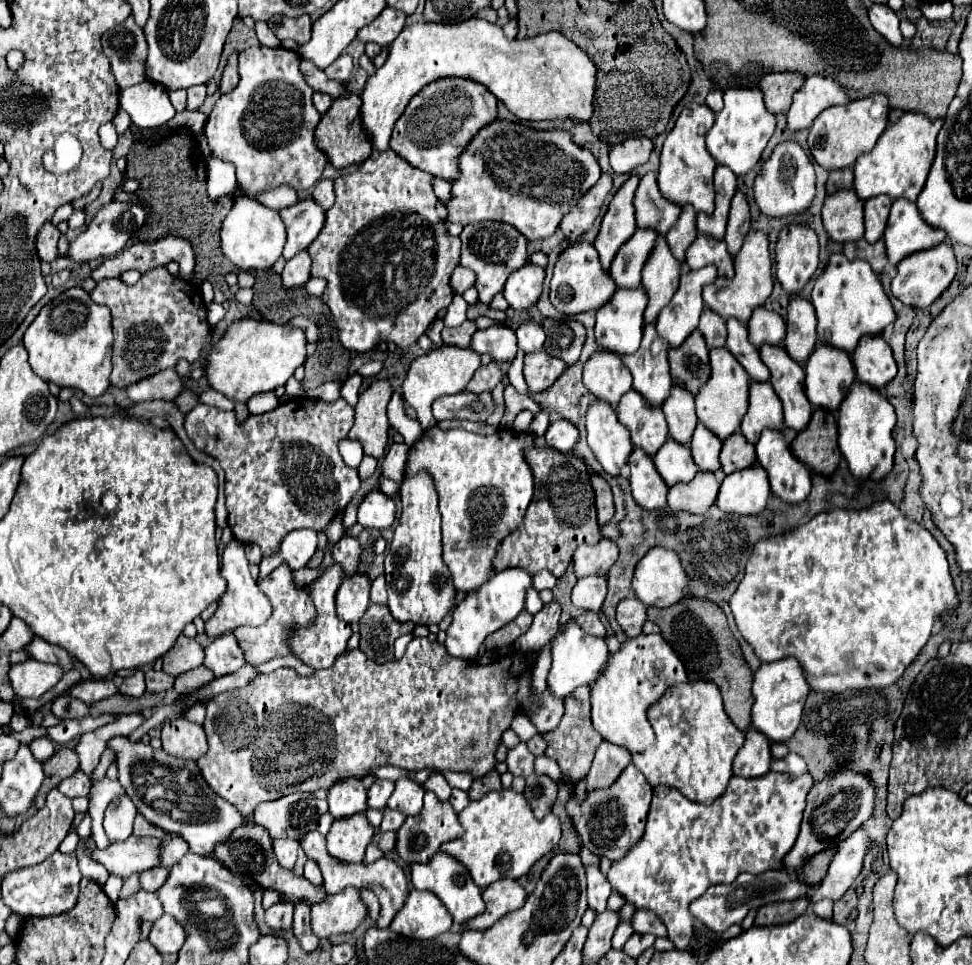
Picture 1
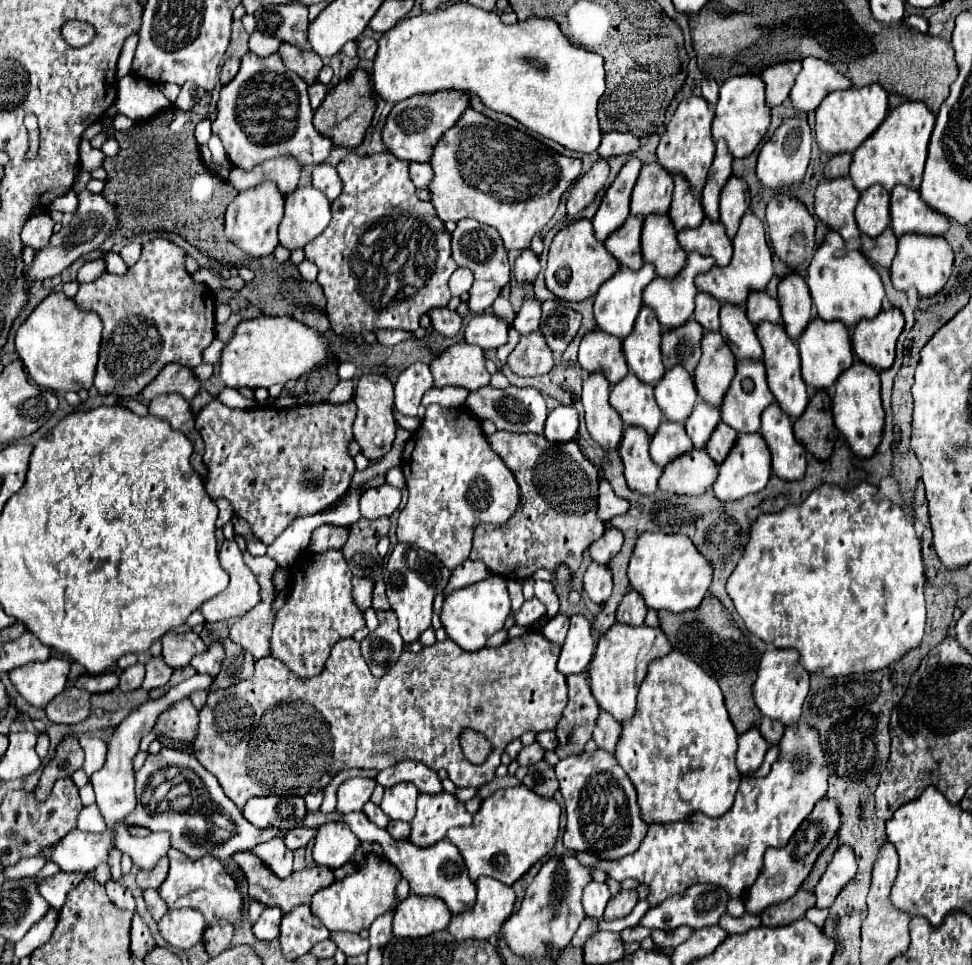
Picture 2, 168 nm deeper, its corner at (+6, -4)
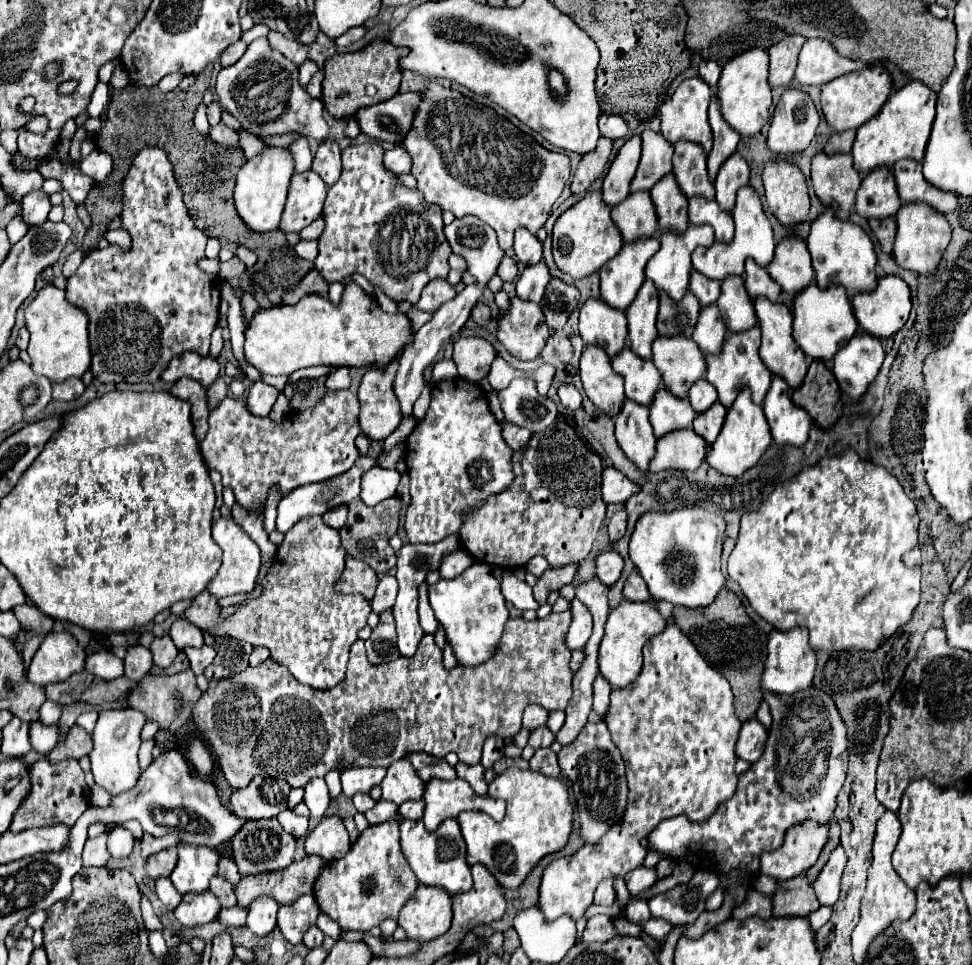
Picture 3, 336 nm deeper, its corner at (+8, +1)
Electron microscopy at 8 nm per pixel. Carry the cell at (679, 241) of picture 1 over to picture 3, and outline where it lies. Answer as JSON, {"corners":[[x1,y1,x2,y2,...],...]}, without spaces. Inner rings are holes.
{"corners":[[677,142,673,154,673,176,685,198,703,196,705,200,715,198,715,188,707,178,705,154,699,144]]}

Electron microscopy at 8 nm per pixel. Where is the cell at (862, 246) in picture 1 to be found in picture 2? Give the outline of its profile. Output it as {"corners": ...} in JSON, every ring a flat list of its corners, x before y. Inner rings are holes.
{"corners":[[887,227,879,237,861,237,861,251,863,255,881,267,891,267,891,261,897,251,897,237,891,227]]}

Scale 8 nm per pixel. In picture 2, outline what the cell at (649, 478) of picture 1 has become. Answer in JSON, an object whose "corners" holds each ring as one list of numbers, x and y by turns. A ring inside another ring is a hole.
{"corners":[[627,427,617,447,625,465,627,485,637,493,653,493,661,477,661,467,649,455,649,439,645,429]]}

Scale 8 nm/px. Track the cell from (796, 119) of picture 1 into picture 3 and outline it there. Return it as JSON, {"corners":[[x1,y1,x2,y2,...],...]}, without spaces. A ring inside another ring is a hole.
{"corners":[[807,40,803,44,803,50,799,54,795,80,807,88,807,86,825,86,829,80,845,76,849,72,863,70,865,64,859,60,849,60,843,56,837,56,835,48,827,40]]}

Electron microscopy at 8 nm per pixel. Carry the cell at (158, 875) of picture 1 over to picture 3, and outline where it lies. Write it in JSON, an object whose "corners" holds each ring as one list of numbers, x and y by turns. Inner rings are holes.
{"corners":[[165,848,165,850,147,858,145,870,147,870,149,878,157,880,161,876,169,876,173,872,175,864,177,864,177,850,175,848]]}

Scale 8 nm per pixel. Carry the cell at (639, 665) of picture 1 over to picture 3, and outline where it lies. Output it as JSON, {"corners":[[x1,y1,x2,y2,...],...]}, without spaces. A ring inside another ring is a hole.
{"corners":[[623,600,615,610,609,612,605,624,605,636,599,646,599,672,611,684,611,688,629,686,641,672,641,650,657,634,667,628,667,622,657,614,651,602,629,602]]}

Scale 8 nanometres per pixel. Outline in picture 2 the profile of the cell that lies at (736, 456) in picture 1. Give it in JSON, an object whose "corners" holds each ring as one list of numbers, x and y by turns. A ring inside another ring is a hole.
{"corners":[[719,423,717,427,715,427,715,431,711,433,711,437,709,437,709,441,707,441,707,453,711,455,711,459,717,463,717,465,721,465,721,461,727,457,727,453,731,451,731,445,735,445,735,435,737,435,737,431,735,429,731,429,727,423]]}

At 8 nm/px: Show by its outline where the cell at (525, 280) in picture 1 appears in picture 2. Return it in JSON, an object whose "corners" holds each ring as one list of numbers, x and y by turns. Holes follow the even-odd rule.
{"corners":[[523,249,515,261,515,279,533,283,535,277,539,275,539,271,541,271,539,257,531,249]]}

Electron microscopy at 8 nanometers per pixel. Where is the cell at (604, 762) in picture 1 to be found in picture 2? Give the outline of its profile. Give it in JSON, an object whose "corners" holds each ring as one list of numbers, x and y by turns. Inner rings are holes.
{"corners":[[599,709,599,717,597,717,597,725,593,731,593,739,597,743,597,747,607,749,607,751,615,751,615,745,619,741,619,733,621,733,621,725,613,719,611,713]]}

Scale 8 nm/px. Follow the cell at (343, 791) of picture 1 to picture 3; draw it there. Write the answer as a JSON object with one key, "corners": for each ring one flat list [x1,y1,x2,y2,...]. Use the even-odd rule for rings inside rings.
{"corners":[[345,768,341,770,341,788,345,796,353,798,357,792,369,792,381,784,383,778,385,768]]}

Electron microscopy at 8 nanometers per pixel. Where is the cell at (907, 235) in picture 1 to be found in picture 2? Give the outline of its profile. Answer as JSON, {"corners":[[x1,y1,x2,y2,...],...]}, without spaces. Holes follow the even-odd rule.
{"corners":[[897,185,891,191,891,227,895,235,905,233,919,235,943,235,951,221,943,213,931,209,919,195,917,189,907,185]]}

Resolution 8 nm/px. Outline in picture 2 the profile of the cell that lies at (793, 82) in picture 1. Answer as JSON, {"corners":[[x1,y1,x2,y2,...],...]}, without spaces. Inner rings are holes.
{"corners":[[801,61,775,63,763,71,763,81,767,85,767,105,777,107,787,101,789,89,795,83,797,73,801,71]]}

